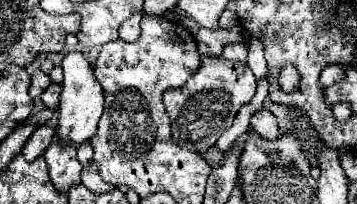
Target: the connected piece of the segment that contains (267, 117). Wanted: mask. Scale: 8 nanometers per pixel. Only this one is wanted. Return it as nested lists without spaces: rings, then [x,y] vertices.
[[[260,110],[258,114],[252,116],[250,120],[254,132],[258,132],[262,138],[266,140],[274,140],[280,136],[280,130],[278,130],[278,124],[276,124],[276,118],[268,112],[268,110]]]

